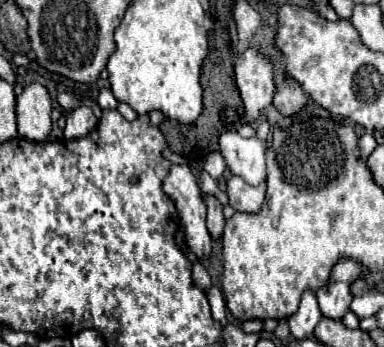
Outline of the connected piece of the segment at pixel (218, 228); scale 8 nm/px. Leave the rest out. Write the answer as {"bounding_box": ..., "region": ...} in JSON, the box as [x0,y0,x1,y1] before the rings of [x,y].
{"bounding_box":[207,197,225,241],"region":[[[209,197],[207,199],[207,229],[215,241],[223,237],[223,227],[225,227],[223,207],[215,197]]]}

